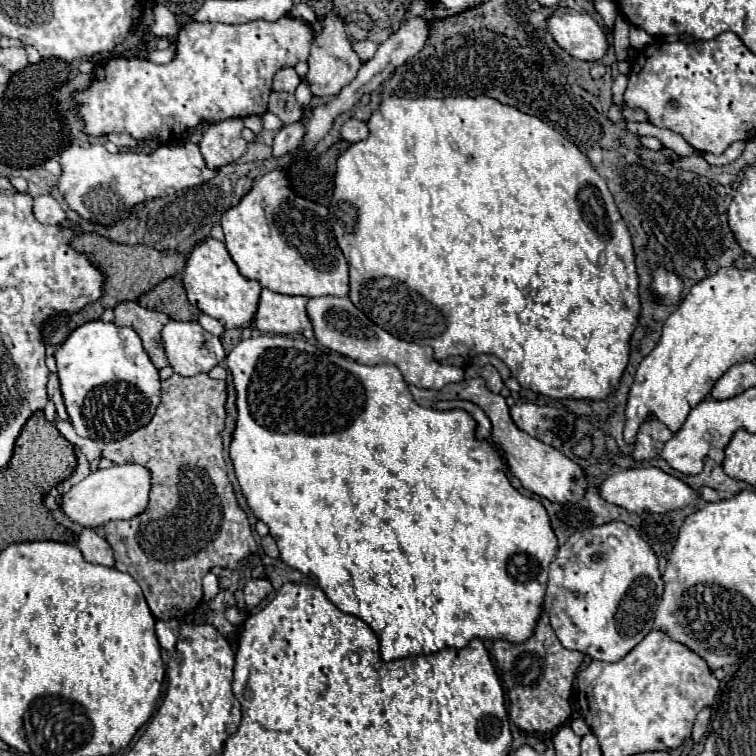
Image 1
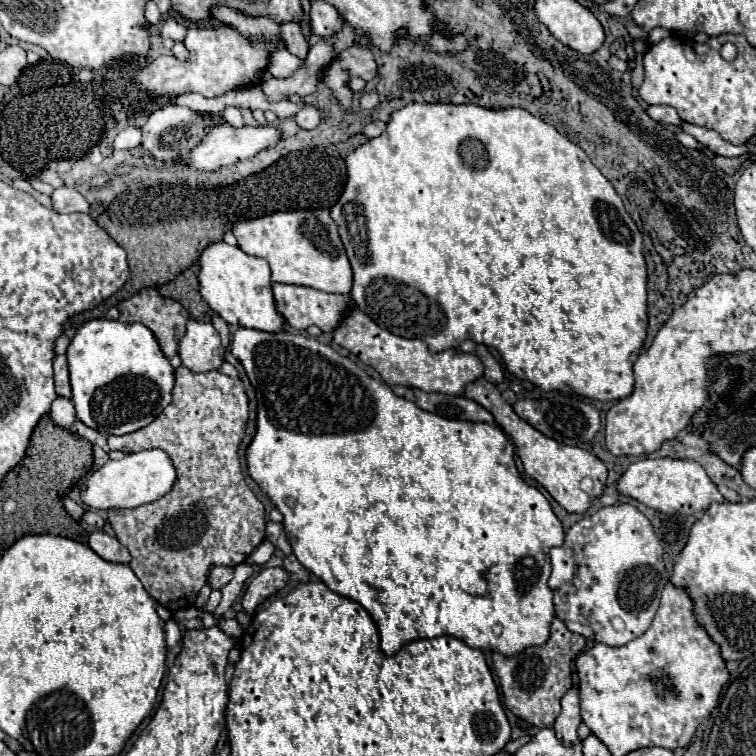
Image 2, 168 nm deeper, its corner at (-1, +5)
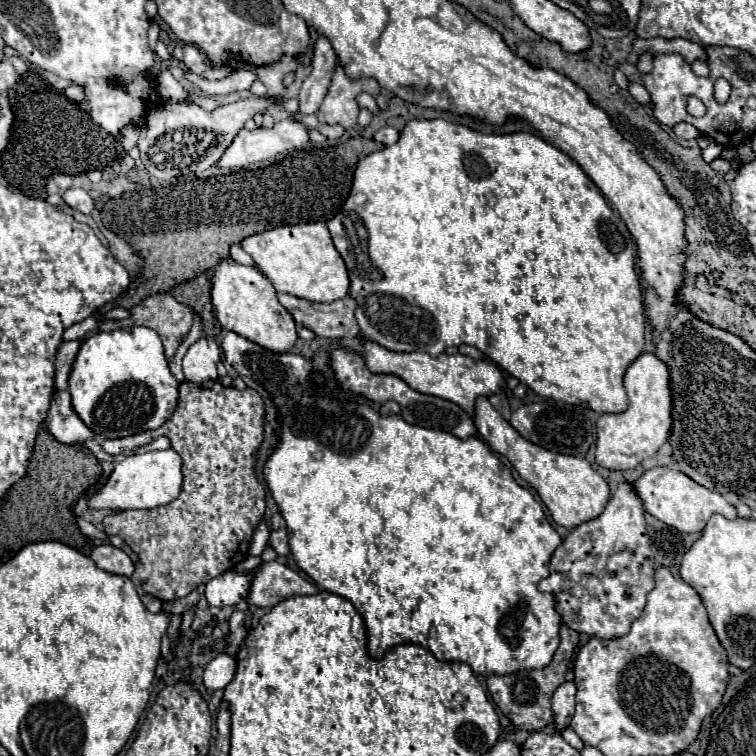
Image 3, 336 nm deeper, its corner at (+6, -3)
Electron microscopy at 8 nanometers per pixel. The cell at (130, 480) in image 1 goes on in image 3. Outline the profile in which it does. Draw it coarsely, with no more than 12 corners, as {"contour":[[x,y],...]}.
{"contour":[[176,450],[126,456],[96,510],[156,508],[182,490]]}

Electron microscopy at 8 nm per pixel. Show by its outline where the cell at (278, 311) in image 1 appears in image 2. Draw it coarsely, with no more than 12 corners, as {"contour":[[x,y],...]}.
{"contour":[[273,284],[275,308],[297,330],[323,332],[351,306],[347,294]]}

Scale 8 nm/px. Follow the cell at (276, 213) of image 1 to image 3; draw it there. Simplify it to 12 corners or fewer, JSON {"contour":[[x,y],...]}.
{"contour":[[326,222],[280,226],[240,244],[276,292],[348,296]]}

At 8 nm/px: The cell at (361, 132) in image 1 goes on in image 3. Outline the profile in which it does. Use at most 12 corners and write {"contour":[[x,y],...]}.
{"contour":[[382,128],[374,134],[376,142],[386,146],[400,138],[400,130]]}

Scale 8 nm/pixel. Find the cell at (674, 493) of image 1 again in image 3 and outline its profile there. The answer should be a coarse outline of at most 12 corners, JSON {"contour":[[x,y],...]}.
{"contour":[[676,468],[634,482],[646,510],[680,532],[738,518],[718,492]]}

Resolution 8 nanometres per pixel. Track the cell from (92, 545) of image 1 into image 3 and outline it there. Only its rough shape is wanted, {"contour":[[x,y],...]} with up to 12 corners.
{"contour":[[112,544],[96,546],[92,560],[100,570],[130,578],[132,558]]}

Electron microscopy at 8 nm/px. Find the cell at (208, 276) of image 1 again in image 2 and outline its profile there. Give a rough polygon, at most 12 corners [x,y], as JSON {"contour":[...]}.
{"contour":[[223,240],[199,258],[199,292],[243,328],[279,332],[269,264]]}

